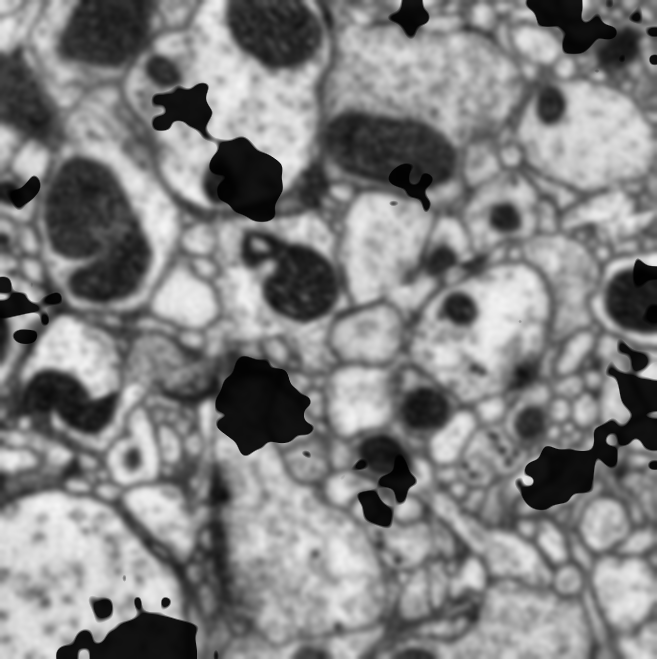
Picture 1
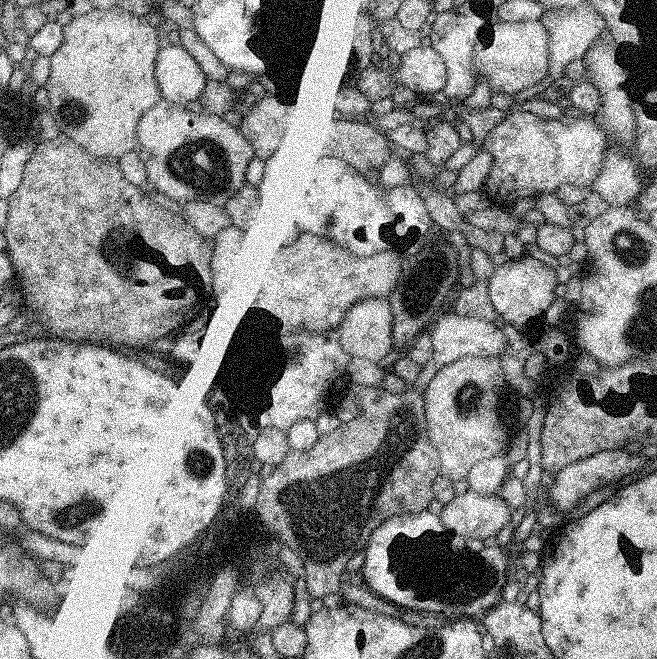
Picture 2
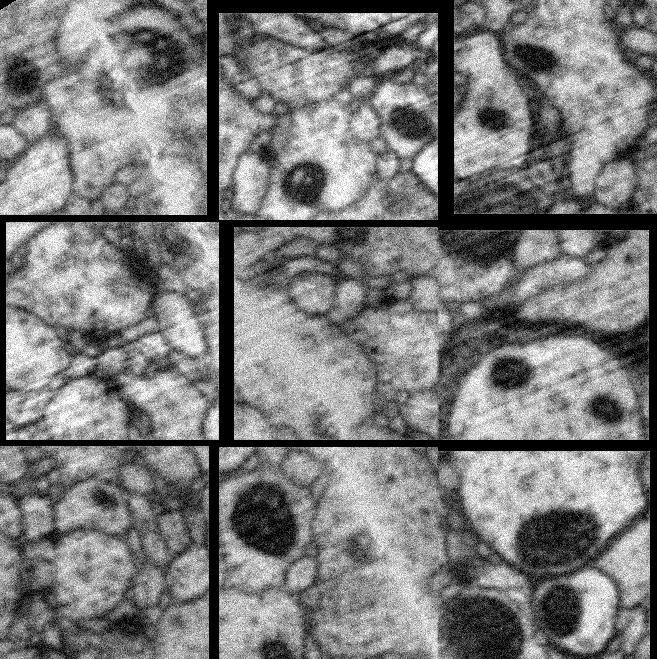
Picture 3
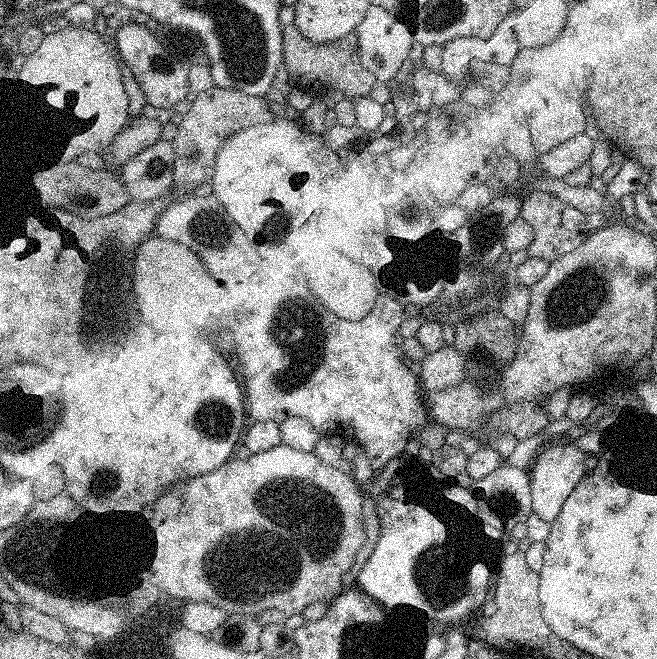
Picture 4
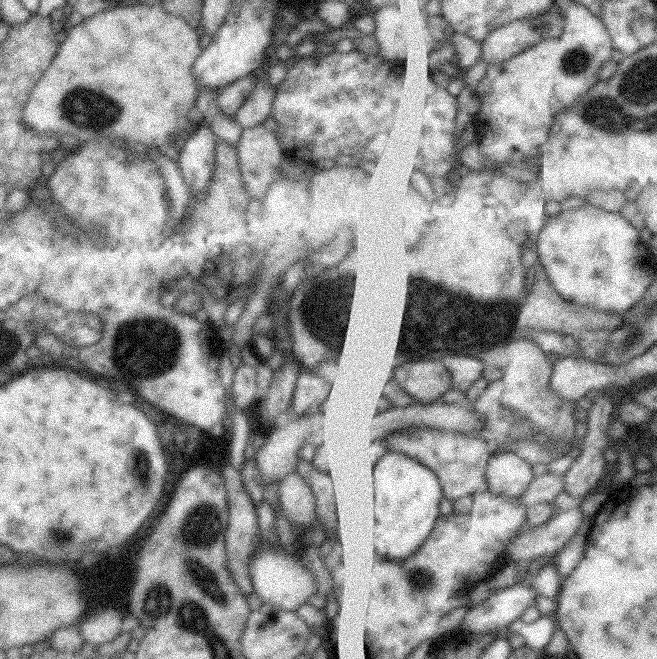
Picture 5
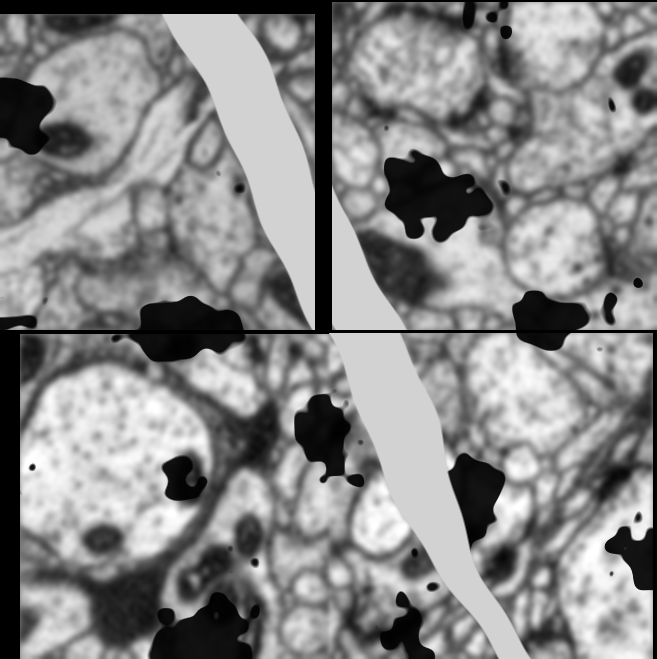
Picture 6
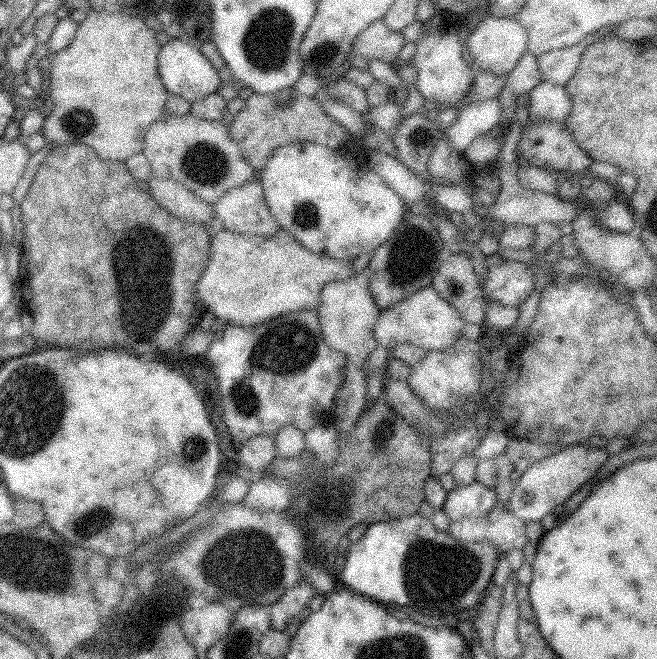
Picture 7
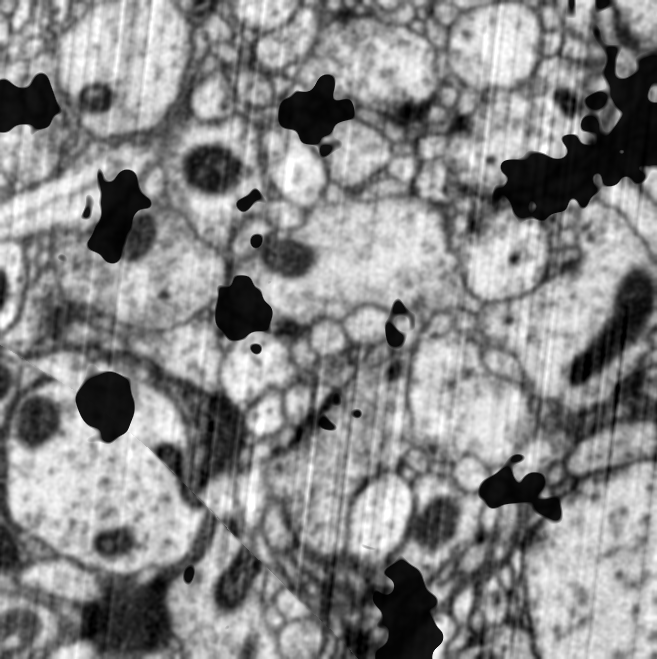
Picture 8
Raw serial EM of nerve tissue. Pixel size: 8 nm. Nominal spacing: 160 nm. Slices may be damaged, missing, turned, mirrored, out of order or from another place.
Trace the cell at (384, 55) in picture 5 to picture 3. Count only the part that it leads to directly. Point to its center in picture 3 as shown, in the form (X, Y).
(7, 465)

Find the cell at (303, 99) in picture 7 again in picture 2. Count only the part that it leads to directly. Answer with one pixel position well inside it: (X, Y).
(277, 121)

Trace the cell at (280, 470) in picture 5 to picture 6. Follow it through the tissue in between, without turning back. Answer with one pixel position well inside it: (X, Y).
(286, 480)

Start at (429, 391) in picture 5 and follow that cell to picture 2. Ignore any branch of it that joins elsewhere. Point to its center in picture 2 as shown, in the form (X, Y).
(366, 329)

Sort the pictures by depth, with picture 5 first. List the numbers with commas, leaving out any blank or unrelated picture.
5, 6, 8, 3, 2, 7, 1, 4

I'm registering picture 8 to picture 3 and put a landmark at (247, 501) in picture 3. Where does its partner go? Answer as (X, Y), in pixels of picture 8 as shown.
(235, 162)

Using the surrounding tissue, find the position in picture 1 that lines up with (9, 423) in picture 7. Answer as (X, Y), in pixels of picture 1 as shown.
(260, 5)

